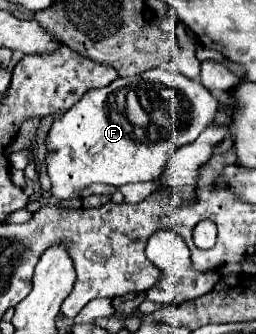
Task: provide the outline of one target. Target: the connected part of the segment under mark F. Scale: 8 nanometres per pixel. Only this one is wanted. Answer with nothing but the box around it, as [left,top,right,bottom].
[46,67,220,201]

